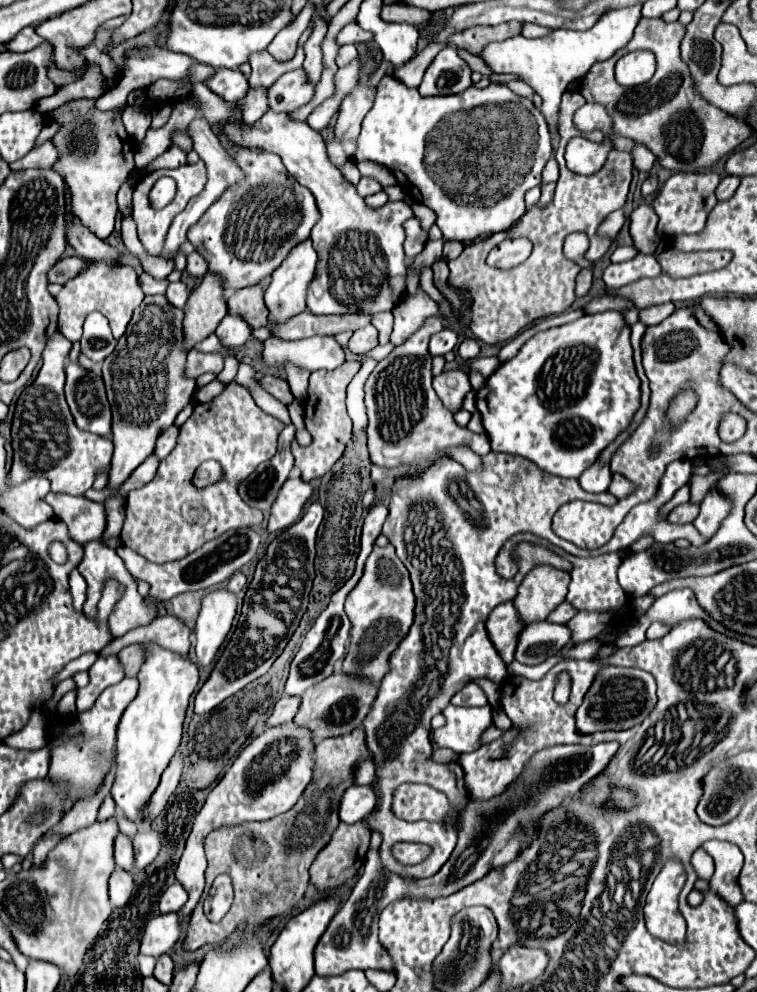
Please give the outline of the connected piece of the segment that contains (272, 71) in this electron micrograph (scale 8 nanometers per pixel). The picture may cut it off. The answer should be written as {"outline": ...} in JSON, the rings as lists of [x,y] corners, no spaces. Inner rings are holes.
{"outline":[[[298,47],[294,58],[288,62],[276,62],[266,50],[260,54],[254,54],[252,60],[248,60],[252,66],[252,74],[248,76],[248,82],[252,88],[260,88],[260,86],[268,88],[284,72],[302,67],[304,59],[303,47]]]}

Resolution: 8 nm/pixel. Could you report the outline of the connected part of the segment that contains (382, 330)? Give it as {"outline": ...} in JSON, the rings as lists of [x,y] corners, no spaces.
{"outline":[[[380,312],[380,314],[374,314],[374,320],[372,324],[376,326],[378,330],[378,341],[380,344],[386,344],[388,338],[390,338],[390,332],[392,332],[392,312]]]}

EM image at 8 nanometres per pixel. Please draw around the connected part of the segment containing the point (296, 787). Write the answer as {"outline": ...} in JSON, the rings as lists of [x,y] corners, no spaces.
{"outline":[[[294,722],[282,724],[280,728],[268,728],[240,752],[240,756],[234,760],[224,778],[208,794],[202,810],[196,814],[192,832],[186,840],[184,854],[178,862],[176,880],[184,886],[184,890],[190,896],[184,906],[184,914],[190,914],[196,908],[204,892],[204,872],[206,872],[204,838],[220,826],[240,826],[244,822],[268,820],[288,812],[300,798],[306,784],[310,784],[312,766],[314,766],[312,732]]]}

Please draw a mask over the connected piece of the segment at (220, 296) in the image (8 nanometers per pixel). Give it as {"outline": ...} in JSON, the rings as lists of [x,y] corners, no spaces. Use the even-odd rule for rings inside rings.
{"outline":[[[206,274],[202,284],[190,294],[184,310],[184,336],[190,350],[196,342],[212,334],[218,322],[228,314],[224,284],[216,274]]]}

